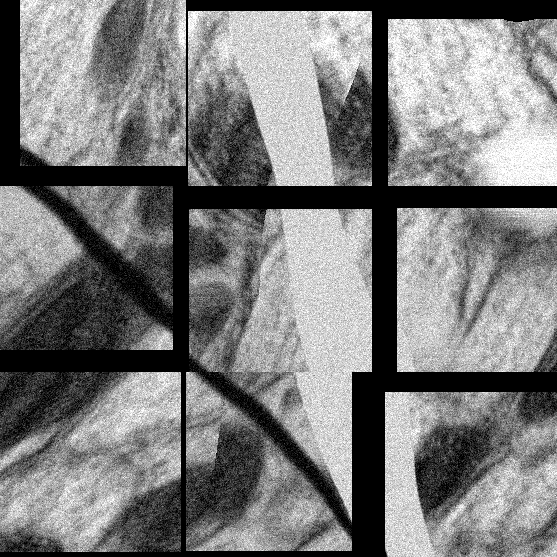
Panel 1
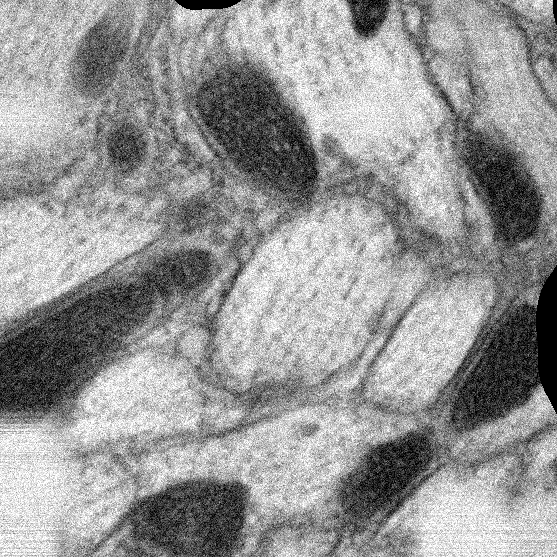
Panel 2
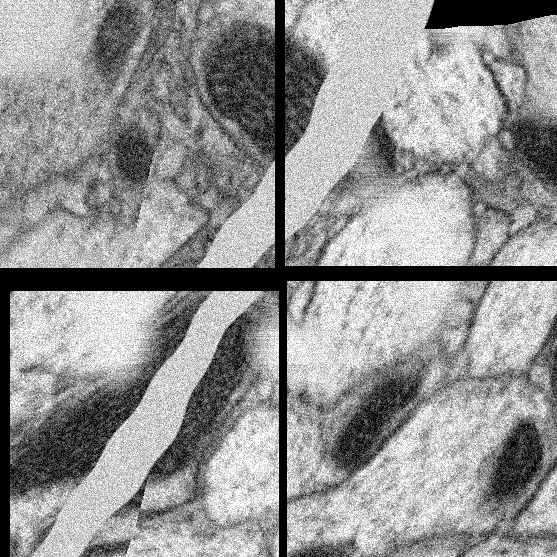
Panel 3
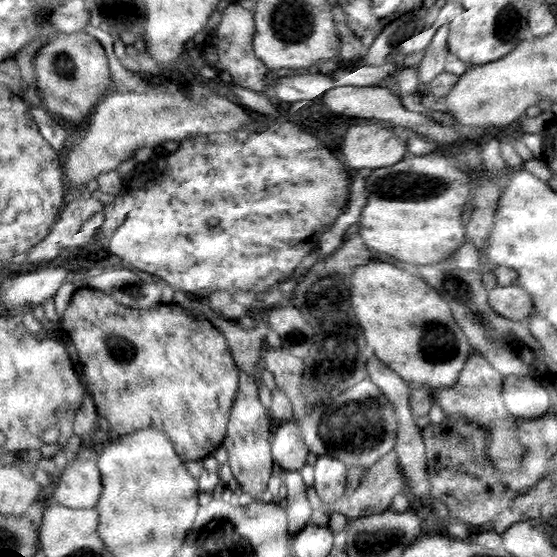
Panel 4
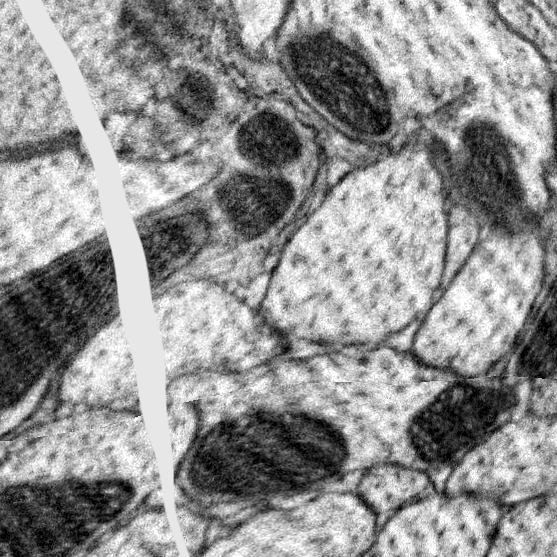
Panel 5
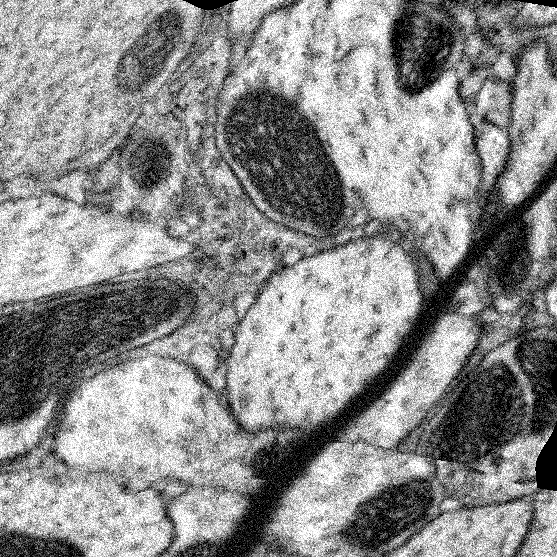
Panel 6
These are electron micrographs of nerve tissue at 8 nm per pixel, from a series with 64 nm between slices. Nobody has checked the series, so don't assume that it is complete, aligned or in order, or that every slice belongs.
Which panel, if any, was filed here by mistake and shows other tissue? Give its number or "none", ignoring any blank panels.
4

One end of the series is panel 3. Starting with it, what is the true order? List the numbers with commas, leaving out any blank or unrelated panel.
3, 6, 2, 1, 5

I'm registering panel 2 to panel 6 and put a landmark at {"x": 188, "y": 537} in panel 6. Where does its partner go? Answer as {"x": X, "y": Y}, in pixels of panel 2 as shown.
{"x": 162, "y": 484}

